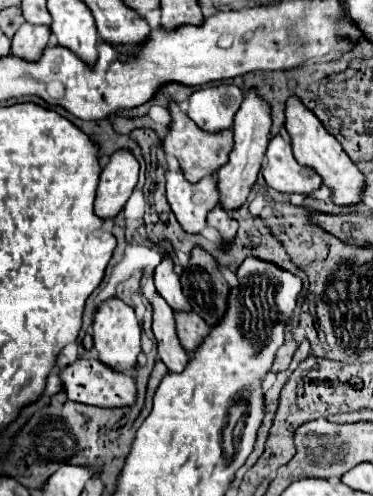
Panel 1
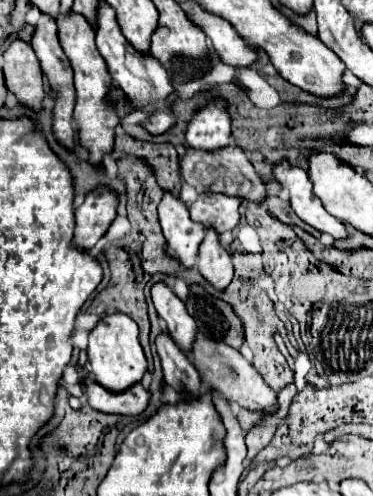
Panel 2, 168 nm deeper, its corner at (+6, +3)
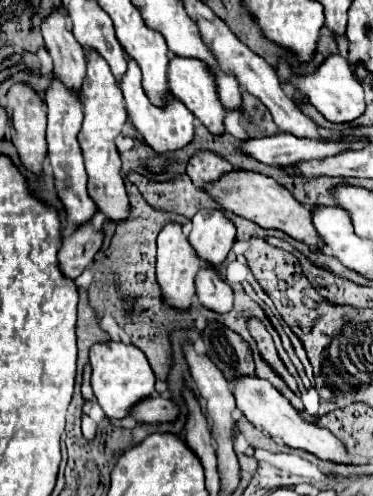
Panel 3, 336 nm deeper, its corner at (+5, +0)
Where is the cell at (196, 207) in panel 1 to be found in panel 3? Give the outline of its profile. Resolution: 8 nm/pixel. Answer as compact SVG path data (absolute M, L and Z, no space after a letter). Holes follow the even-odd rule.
M167 224L157 238L157 282L161 286L161 298L169 308L189 310L193 306L195 296L195 274L199 272L201 260L193 254L193 248L183 234L179 224Z

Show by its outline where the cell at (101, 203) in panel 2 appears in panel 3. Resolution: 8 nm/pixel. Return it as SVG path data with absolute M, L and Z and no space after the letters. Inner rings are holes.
M91 222L79 226L71 236L63 238L57 260L61 274L75 280L95 258L101 248L103 234L91 228Z

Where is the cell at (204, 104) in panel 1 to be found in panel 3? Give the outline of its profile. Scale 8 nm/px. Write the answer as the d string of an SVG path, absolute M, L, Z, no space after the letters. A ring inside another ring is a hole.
M199 150L191 156L187 164L187 176L197 188L205 188L209 182L217 182L221 176L233 172L233 166L219 154L209 150Z

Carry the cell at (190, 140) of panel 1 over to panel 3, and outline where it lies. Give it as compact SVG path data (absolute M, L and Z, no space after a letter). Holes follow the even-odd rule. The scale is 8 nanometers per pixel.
M235 170L225 174L217 184L209 184L205 188L205 192L209 192L225 210L255 222L261 228L275 228L285 232L287 236L291 236L293 240L299 240L303 244L309 246L311 252L321 252L323 250L323 240L317 234L311 216L313 212L309 208L305 208L303 204L299 204L289 190L285 190L283 186L279 186L273 178L269 176L261 176L255 172L243 172L243 170Z

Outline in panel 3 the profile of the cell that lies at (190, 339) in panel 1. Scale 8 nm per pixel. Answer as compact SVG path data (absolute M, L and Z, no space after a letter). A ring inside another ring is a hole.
M241 376L237 378L237 384L233 388L233 396L237 400L237 408L247 416L247 420L269 434L277 444L285 444L289 448L301 448L305 452L315 454L321 460L329 460L335 464L353 464L349 458L349 452L341 440L337 440L327 428L317 426L315 422L307 422L291 404L289 400L273 388L267 380L261 380L257 376Z

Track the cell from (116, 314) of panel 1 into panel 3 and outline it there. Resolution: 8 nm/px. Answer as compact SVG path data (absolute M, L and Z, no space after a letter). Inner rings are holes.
M107 342L107 344L95 344L91 348L91 366L93 366L93 376L91 376L91 386L95 392L95 398L105 412L109 420L123 420L131 416L131 410L135 404L141 400L149 398L153 394L155 386L155 374L145 358L145 354L135 348L127 346L123 342Z

